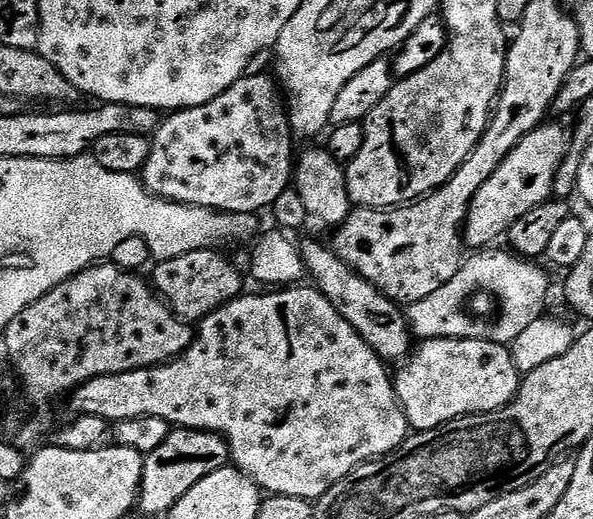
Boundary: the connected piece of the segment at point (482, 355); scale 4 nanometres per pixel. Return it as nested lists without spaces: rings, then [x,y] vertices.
[[[424,340],[399,368],[400,373],[394,376],[396,397],[412,432],[434,430],[459,416],[477,416],[504,408],[518,394],[522,379],[521,372],[514,366],[511,351],[505,345],[490,340]]]

